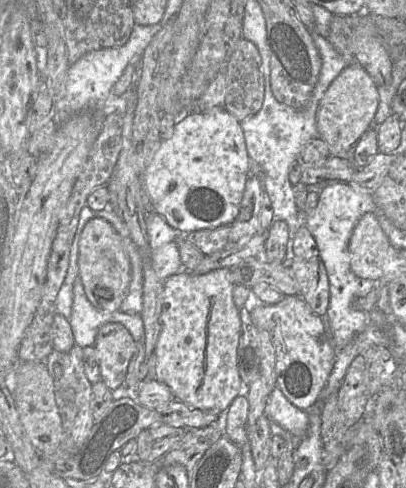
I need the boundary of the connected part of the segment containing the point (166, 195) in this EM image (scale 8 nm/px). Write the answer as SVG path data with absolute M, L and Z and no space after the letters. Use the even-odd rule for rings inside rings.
M224 108L184 113L171 138L161 141L143 174L143 185L151 210L165 219L177 233L231 225L237 218L245 189L249 156L240 122Z

